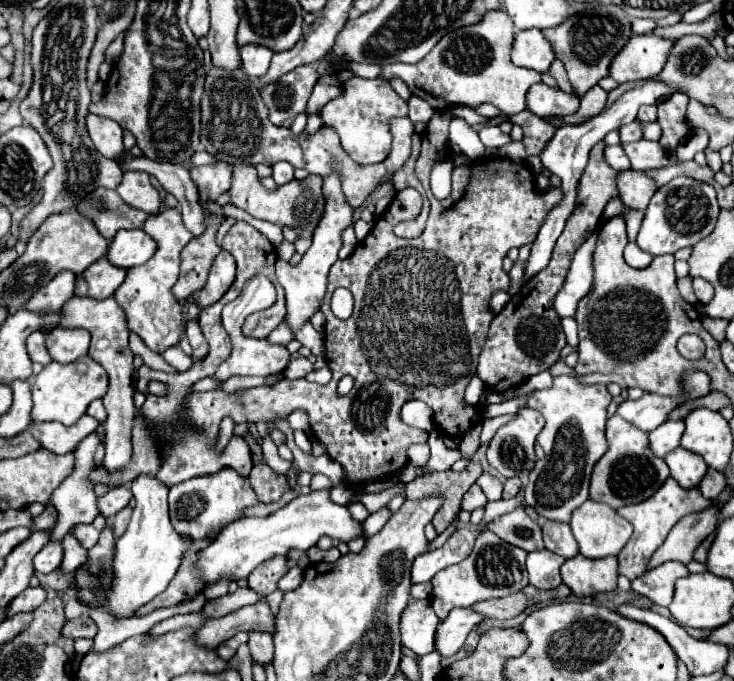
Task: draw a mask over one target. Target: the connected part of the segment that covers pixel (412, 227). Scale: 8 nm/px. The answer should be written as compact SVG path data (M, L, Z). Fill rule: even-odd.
M429 201L423 203L423 211L419 215L419 219L415 221L405 221L405 223L397 223L393 233L397 237L405 237L405 239L413 239L413 237L419 237L425 229L425 221L427 221L427 215L429 215Z

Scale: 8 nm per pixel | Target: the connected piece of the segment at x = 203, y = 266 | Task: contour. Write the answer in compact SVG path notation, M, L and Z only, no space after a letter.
M225 213L211 215L211 223L201 239L193 239L183 251L181 251L181 275L179 281L173 287L173 295L181 301L205 287L209 269L215 261L215 257L221 253L221 247L215 241L217 229L221 221L225 219Z

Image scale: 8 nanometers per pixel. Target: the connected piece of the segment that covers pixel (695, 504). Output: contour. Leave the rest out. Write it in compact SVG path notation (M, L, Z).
M667 479L667 483L655 493L651 495L647 501L637 503L637 505L629 505L629 507L621 507L619 515L625 517L631 525L633 525L633 535L627 541L627 545L621 549L621 553L617 555L619 559L619 573L625 575L627 579L637 579L647 571L647 563L651 559L651 555L657 551L657 547L665 541L665 537L669 535L669 531L673 529L673 525L695 511L703 511L705 507L711 507L713 501L703 499L701 491L695 489L683 489L675 479Z

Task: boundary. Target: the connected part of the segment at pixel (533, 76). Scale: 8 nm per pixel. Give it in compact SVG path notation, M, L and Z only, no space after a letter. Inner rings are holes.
M491 11L485 15L483 23L465 27L459 31L459 35L457 31L447 33L419 63L385 65L379 77L385 81L399 77L413 95L421 95L421 99L429 101L433 109L447 109L451 105L467 105L475 109L483 103L493 103L503 111L503 115L515 115L527 109L525 95L533 83L541 81L541 75L537 71L513 65L511 47L513 21L509 15L505 15L505 11Z

